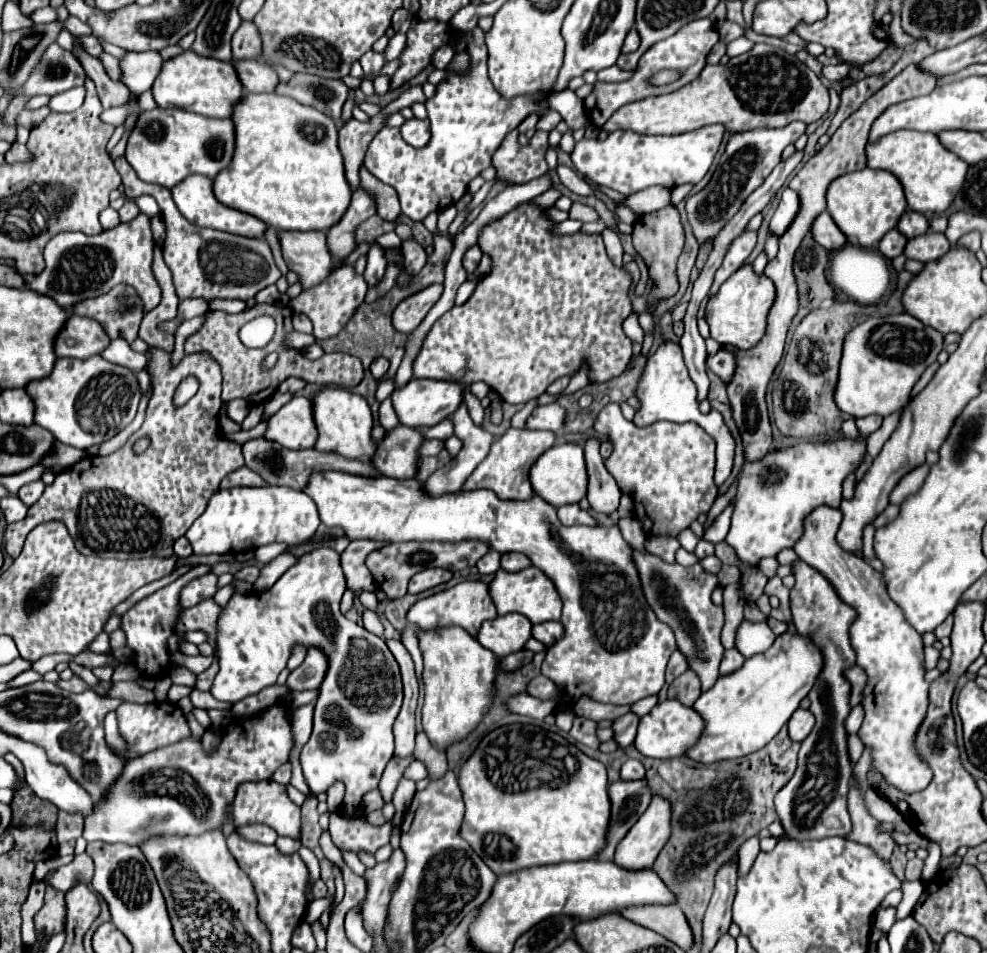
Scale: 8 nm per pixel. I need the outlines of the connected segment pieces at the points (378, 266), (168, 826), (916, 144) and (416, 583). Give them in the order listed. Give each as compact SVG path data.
M372 244L368 250L368 264L364 270L364 278L368 288L374 288L376 284L382 282L384 274L386 274L386 258L384 258L384 248L378 244Z
M274 702L272 706L256 714L236 716L230 724L226 724L220 744L212 752L206 752L202 742L194 736L152 750L140 758L126 762L118 780L110 786L110 792L102 796L98 806L94 804L92 812L86 816L84 838L88 842L100 840L106 844L122 842L128 846L140 846L152 836L200 836L208 830L218 830L230 818L230 806L234 802L236 788L242 782L250 780L270 780L272 772L288 762L292 748L294 736L290 724L290 704Z
M912 130L890 132L878 138L876 142L868 142L866 166L892 172L904 188L908 208L914 212L932 212L932 214L940 214L950 206L950 202L962 188L968 170L968 164L962 162L956 154L950 154L938 142L936 134Z
M426 568L418 574L412 576L410 580L410 586L408 586L408 594L418 594L418 592L424 592L428 588L434 588L438 584L444 584L452 578L452 572L450 570L442 570L442 568Z

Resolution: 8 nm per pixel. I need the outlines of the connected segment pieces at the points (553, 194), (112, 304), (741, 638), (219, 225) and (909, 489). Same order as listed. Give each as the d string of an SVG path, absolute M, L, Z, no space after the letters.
M550 188L550 190L548 190L548 192L544 192L542 196L534 198L532 202L534 202L534 204L538 204L540 208L550 208L550 206L554 206L554 202L556 202L560 196L562 196L562 192L560 192L558 188Z
M116 286L104 298L80 302L72 312L94 318L102 324L108 338L124 338L126 342L138 338L138 326L144 318L142 302L138 302L138 294L128 286Z
M744 618L736 630L736 650L746 658L768 650L774 640L774 632L768 624L762 622L750 622Z
M190 174L182 182L178 182L178 186L170 188L170 192L172 192L172 198L174 198L178 210L182 212L182 216L186 216L196 226L206 226L206 228L214 228L214 230L222 230L222 232L232 232L232 234L242 234L242 236L248 236L248 238L264 236L264 230L266 230L264 222L258 222L254 216L244 214L240 210L226 208L214 198L212 180L208 176Z
M922 464L918 468L910 470L906 476L902 476L902 480L894 486L894 492L890 494L890 504L902 504L906 496L914 494L914 490L918 490L918 486L922 486L926 474L928 474L928 464Z

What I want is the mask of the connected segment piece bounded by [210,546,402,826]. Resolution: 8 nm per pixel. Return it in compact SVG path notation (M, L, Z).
M326 546L316 548L310 554L304 554L296 566L292 566L270 590L260 594L234 594L222 612L222 622L218 622L218 658L220 672L214 680L212 696L222 702L238 702L250 694L260 692L266 686L276 682L276 676L286 668L290 658L290 650L294 644L304 646L322 646L326 656L330 658L330 670L320 686L320 696L316 700L314 710L314 730L308 744L300 752L300 764L306 776L306 782L312 792L326 792L330 784L342 780L346 784L346 796L342 802L340 816L354 818L375 817L368 821L372 826L382 826L386 822L382 810L368 814L362 812L360 800L362 796L376 788L388 760L394 754L394 736L392 724L402 706L402 680L398 662L388 650L386 642L368 632L364 626L350 622L340 614L340 598L346 590L346 578L338 562L338 554Z

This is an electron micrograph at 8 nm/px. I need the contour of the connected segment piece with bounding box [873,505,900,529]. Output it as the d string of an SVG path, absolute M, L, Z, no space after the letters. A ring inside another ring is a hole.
M889 505L873 522L874 527L880 528L894 520L898 516L900 507L898 505Z

